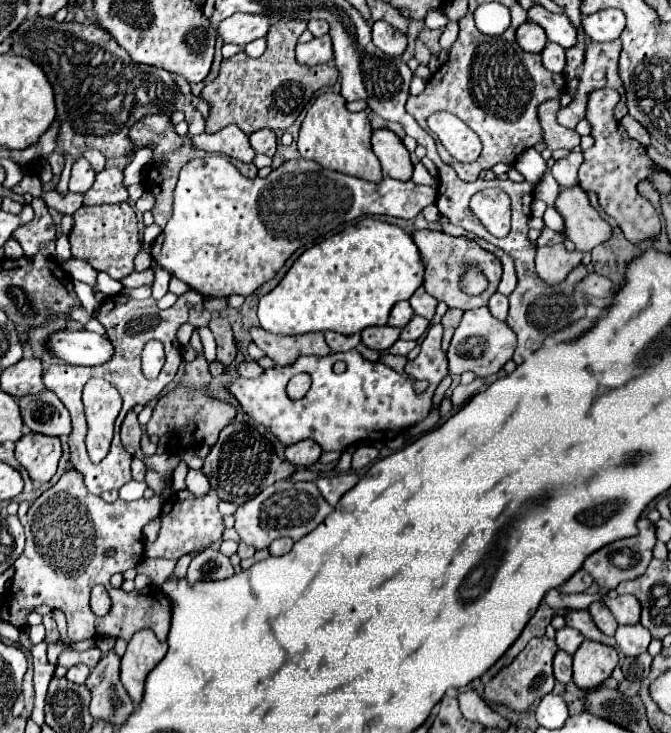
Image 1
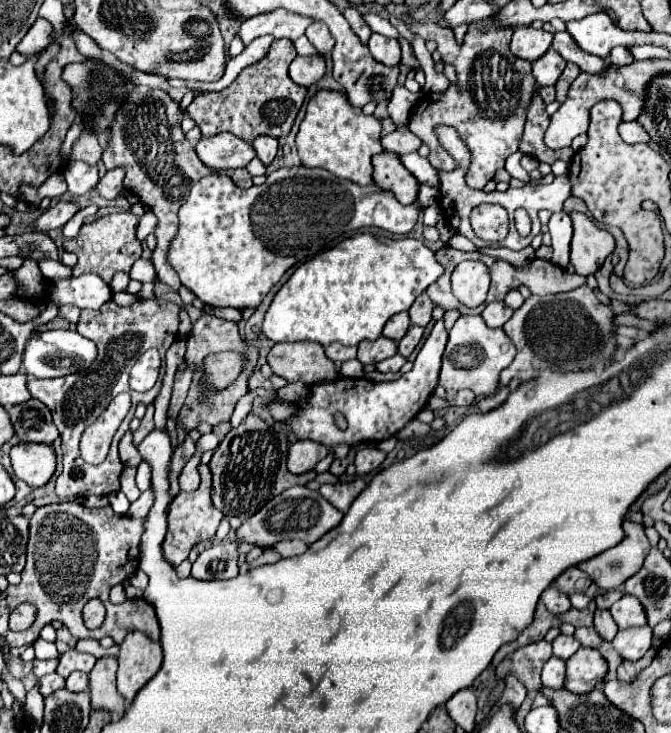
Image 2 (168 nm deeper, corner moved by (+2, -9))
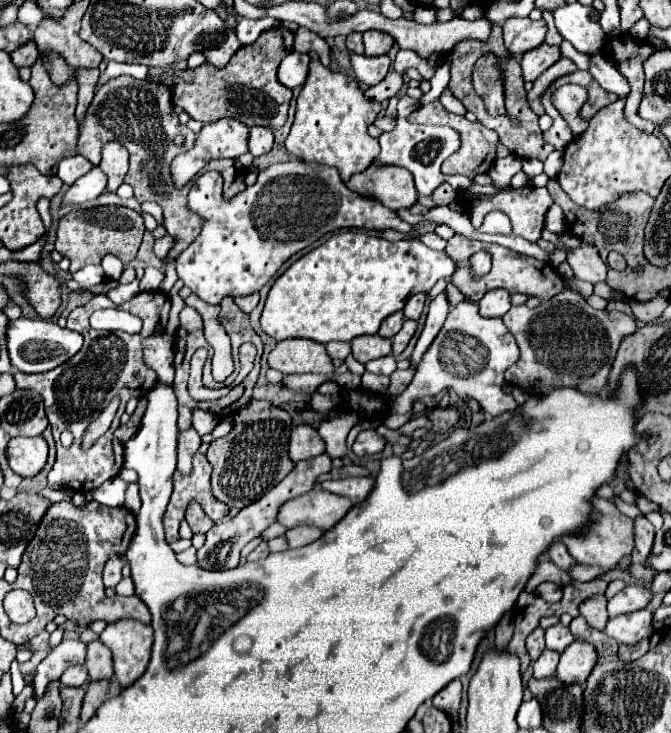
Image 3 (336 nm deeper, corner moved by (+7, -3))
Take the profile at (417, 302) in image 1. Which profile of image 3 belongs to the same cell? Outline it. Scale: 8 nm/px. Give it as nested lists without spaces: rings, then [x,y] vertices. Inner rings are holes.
[[[417,293],[413,297],[409,297],[403,313],[405,313],[405,319],[419,319],[421,317],[421,311],[423,311],[423,303],[425,303],[425,293]]]

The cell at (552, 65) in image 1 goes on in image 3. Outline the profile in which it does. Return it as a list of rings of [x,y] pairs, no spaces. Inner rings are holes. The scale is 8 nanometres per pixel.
[[[547,43],[523,53],[521,57],[521,69],[523,69],[523,81],[535,81],[545,69],[549,69],[557,59],[561,59],[559,47],[551,47]]]

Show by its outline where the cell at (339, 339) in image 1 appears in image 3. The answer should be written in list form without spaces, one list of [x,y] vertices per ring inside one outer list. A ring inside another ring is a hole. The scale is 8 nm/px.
[[[331,341],[327,345],[327,351],[333,359],[345,359],[351,353],[351,345],[349,343],[339,343],[339,341]]]

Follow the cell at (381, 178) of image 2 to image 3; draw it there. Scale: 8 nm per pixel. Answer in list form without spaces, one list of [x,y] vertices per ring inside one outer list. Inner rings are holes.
[[[371,165],[363,173],[353,175],[345,185],[359,193],[365,195],[363,185],[373,183],[373,197],[381,201],[385,207],[397,211],[403,207],[413,207],[417,203],[417,191],[413,191],[413,175],[401,167],[375,167]]]

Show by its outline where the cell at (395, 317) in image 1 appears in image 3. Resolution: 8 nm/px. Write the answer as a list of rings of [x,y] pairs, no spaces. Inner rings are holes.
[[[397,311],[397,313],[389,315],[389,317],[387,317],[387,319],[381,323],[379,335],[381,335],[381,337],[387,337],[387,339],[391,339],[393,335],[397,335],[397,333],[399,333],[401,325],[403,325],[403,313],[401,313],[401,311]]]

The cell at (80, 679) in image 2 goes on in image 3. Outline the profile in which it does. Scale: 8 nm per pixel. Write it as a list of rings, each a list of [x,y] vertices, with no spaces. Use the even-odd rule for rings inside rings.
[[[75,665],[69,667],[63,675],[61,675],[61,683],[65,687],[81,687],[87,681],[87,667],[85,665]]]

